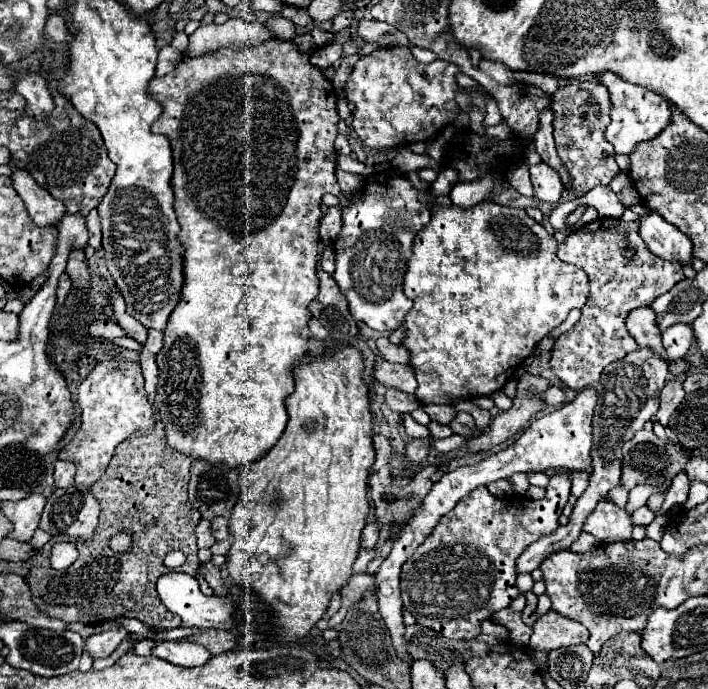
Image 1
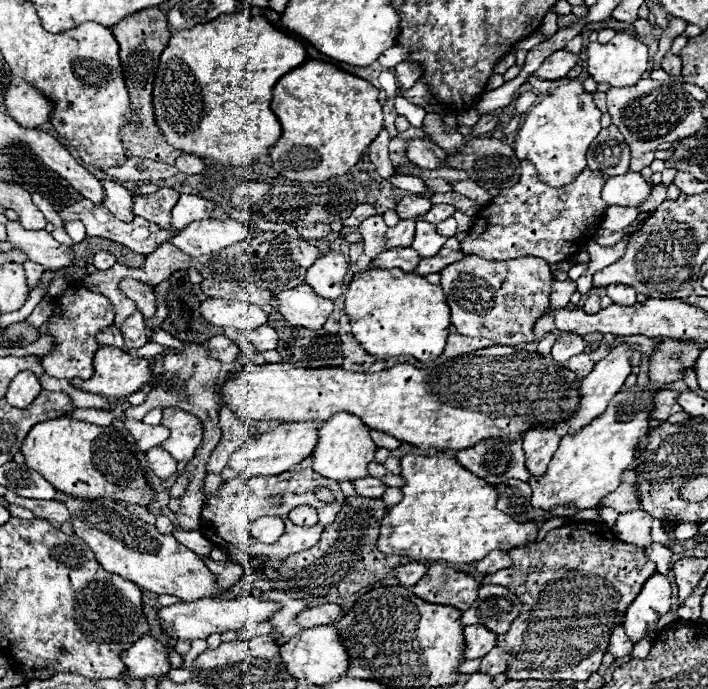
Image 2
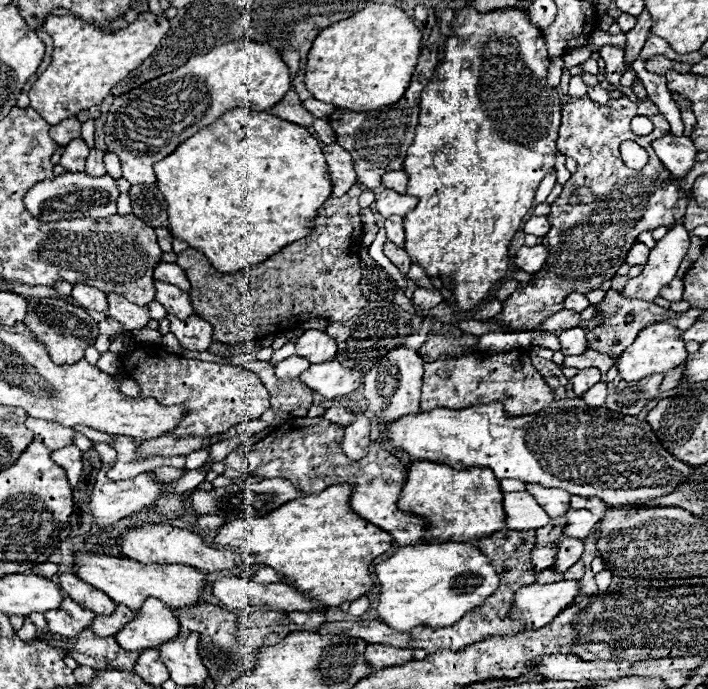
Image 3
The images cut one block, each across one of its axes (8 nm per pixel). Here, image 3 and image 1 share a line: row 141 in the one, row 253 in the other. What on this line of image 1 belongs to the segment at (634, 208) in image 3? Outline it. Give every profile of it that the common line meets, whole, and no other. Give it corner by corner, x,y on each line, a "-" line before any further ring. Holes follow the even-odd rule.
600,218
574,230
562,244
558,244
558,258
580,266
590,278
590,296
582,308
582,316
556,340
550,360
550,368
566,388
582,390
600,378
604,366
624,358
632,348
638,348
624,326
628,312
638,306
648,306
656,296
684,280
684,274
678,262
660,260
648,250
644,240
640,240
636,222
622,222
616,218
-
624,246
634,248
636,256
626,258

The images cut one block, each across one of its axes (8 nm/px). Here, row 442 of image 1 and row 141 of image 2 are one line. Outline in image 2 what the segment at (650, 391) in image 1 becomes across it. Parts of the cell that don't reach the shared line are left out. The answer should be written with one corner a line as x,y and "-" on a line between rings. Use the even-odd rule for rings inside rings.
608,126
608,128
602,128
598,138
592,142
586,160
590,170
598,170
606,176
624,174
628,172
630,148
624,142
624,136
618,132
618,128

